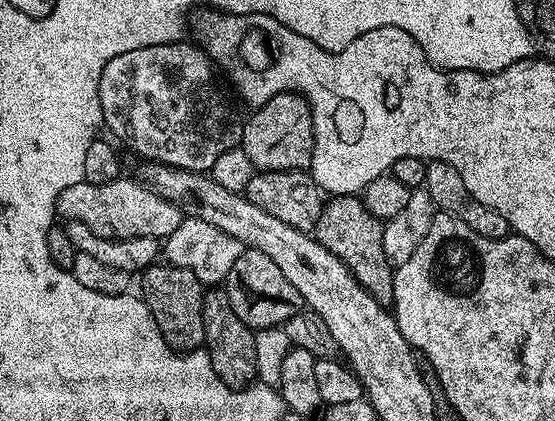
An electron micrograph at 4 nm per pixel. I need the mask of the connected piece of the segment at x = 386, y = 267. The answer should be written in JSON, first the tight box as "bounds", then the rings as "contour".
{"bounds":[313,195,393,305],"contour":[[[341,195],[332,198],[324,206],[313,234],[318,243],[323,245],[325,249],[329,249],[329,253],[333,253],[333,257],[340,259],[351,270],[355,280],[374,299],[379,300],[384,305],[391,303],[391,294],[393,293],[393,264],[390,263],[383,252],[383,223],[378,219],[374,219],[369,213],[369,209],[365,209],[362,198],[354,195]]]}

